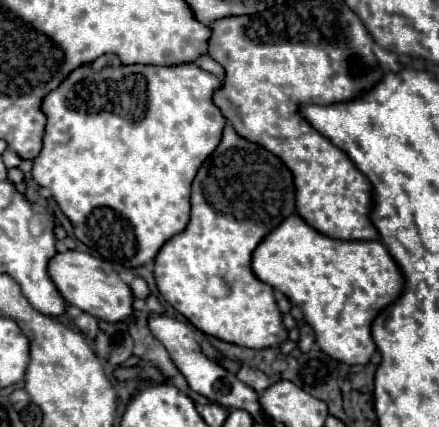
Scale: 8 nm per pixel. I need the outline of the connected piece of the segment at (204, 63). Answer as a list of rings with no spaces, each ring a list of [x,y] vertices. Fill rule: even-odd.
[[[201,55],[197,61],[195,61],[201,69],[205,69],[205,71],[209,71],[209,73],[213,73],[213,75],[217,75],[217,77],[221,77],[221,65],[217,65],[211,57],[207,57],[207,55]]]

